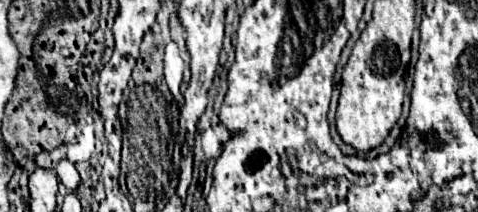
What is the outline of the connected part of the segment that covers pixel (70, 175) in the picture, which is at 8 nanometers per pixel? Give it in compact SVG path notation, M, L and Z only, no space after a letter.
M67 159L59 161L59 165L57 165L55 171L57 171L57 175L59 175L59 181L61 181L65 187L77 189L77 185L79 185L79 173L77 173L77 169L75 169L75 165L73 165L71 161L67 161Z

